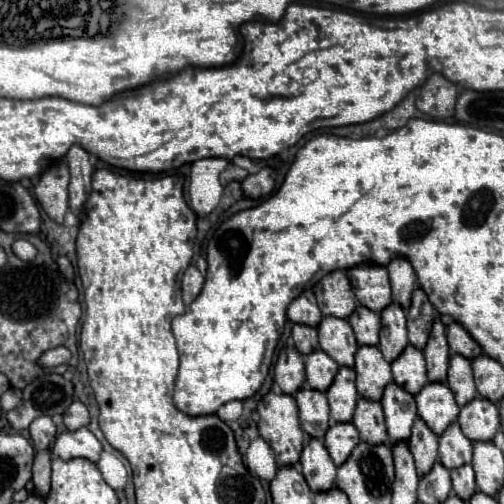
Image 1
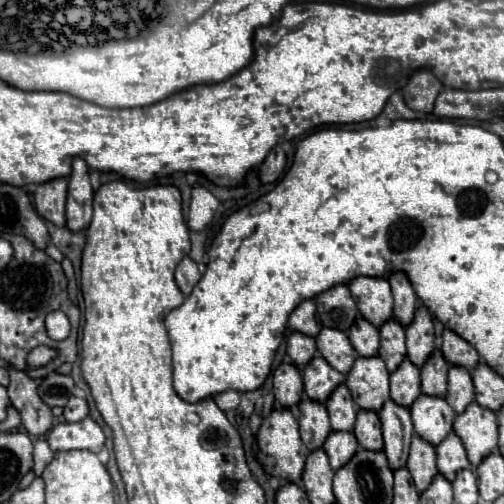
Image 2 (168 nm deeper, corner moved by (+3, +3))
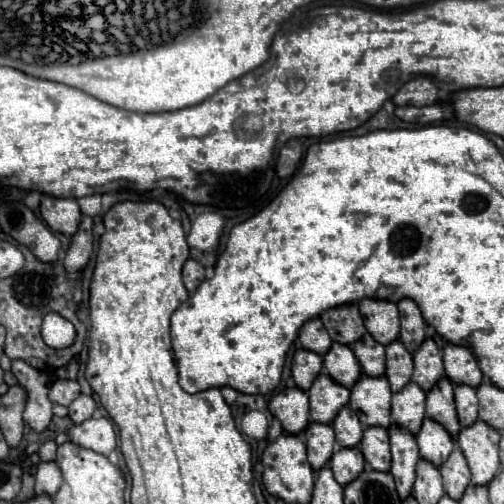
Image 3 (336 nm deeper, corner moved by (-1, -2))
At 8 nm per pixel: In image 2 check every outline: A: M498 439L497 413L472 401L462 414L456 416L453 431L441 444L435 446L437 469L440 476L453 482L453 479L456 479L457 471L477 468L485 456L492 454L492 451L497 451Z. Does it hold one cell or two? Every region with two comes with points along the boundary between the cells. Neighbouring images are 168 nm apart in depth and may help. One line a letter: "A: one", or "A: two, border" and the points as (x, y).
A: two, border (453, 430), (464, 449), (473, 468)

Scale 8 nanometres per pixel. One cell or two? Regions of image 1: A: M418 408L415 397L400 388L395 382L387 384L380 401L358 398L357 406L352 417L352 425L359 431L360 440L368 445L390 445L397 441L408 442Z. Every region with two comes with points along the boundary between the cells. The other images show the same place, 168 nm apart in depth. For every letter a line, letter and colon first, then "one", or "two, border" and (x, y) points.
A: two, border (380, 401), (385, 422), (390, 443)

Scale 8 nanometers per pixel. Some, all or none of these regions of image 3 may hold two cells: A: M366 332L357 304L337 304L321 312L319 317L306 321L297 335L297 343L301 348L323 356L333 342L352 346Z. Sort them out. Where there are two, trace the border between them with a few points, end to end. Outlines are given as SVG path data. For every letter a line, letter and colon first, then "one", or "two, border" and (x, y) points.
A: two, border (319, 317), (325, 330), (332, 342)

